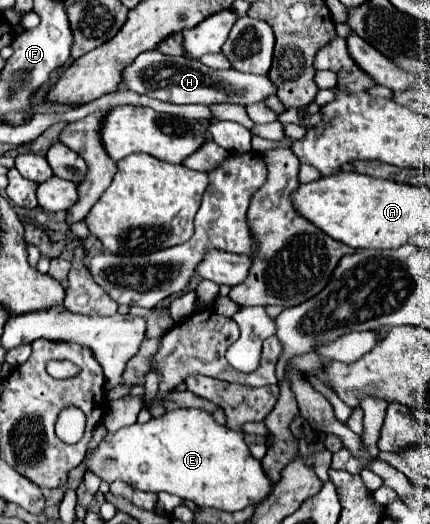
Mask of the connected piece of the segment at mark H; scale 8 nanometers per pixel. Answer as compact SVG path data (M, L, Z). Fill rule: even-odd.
M160 51L142 53L136 57L132 65L124 71L124 85L140 95L148 95L160 101L176 103L176 105L218 105L218 103L232 103L248 107L252 103L262 103L266 97L276 95L276 87L268 75L256 75L256 73L242 73L236 69L224 69L216 71L206 65L202 65L196 59L190 57L168 57L160 55ZM152 69L154 71L154 83L146 85L144 73Z

